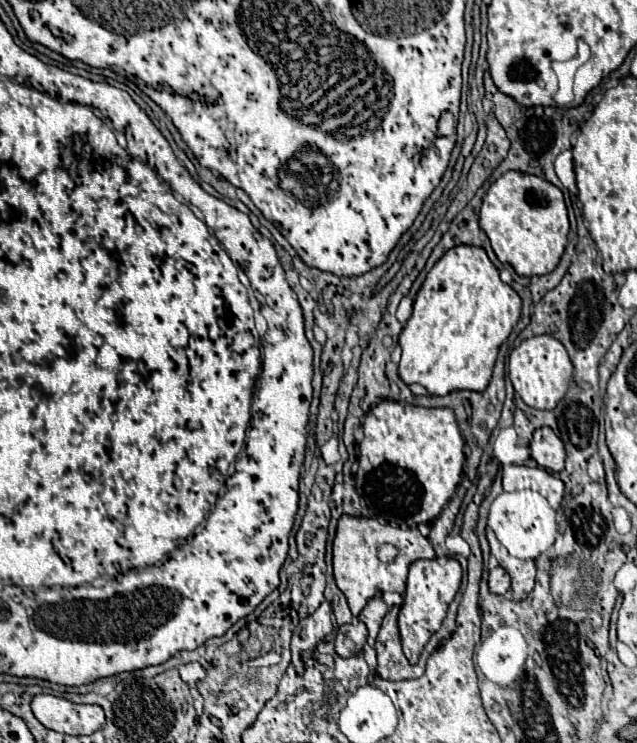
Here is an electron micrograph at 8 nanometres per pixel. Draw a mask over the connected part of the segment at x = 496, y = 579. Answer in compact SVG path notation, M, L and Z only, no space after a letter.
M494 567L490 571L490 591L492 593L498 593L498 595L504 595L508 589L510 589L510 575L502 569L502 567Z

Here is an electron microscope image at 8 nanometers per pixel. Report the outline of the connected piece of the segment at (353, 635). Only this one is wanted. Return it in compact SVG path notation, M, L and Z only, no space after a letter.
M362 621L342 625L336 633L334 651L338 653L338 657L352 657L362 651L362 647L366 645L366 637L368 637L368 629Z

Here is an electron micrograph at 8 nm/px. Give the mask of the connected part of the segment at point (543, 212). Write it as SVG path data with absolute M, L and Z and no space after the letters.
M508 171L492 183L480 209L480 227L488 235L498 261L512 265L524 277L552 273L570 231L562 191L546 179L518 171Z

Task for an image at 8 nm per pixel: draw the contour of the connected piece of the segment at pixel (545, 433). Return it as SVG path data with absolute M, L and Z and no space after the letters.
M548 427L538 429L530 443L530 451L532 451L532 459L546 471L560 473L564 469L566 451L564 451L562 441L554 435L552 429Z

